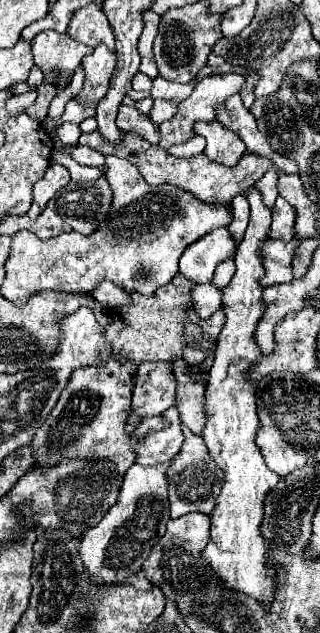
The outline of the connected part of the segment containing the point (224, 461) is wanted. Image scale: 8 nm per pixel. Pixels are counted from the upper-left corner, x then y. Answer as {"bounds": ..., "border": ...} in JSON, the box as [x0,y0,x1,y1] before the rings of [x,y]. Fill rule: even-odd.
{"bounds":[201,189,279,603],"border":[[[255,189],[247,191],[247,201],[251,205],[251,221],[235,253],[237,271],[231,283],[223,289],[223,309],[227,319],[217,341],[215,361],[209,369],[209,383],[205,389],[207,425],[201,437],[209,447],[211,459],[223,469],[225,479],[221,495],[215,501],[215,509],[211,511],[211,539],[203,555],[207,561],[211,561],[213,571],[229,589],[255,595],[259,601],[267,603],[273,595],[275,571],[267,565],[267,547],[261,539],[261,519],[265,495],[277,485],[279,475],[273,475],[273,471],[265,467],[265,459],[261,459],[261,451],[255,445],[259,427],[255,411],[255,383],[245,375],[249,367],[261,359],[261,351],[253,335],[257,321],[265,311],[265,305],[261,303],[263,287],[259,285],[265,269],[259,257],[259,247],[263,241],[267,241],[271,209],[263,205],[261,193]]]}

